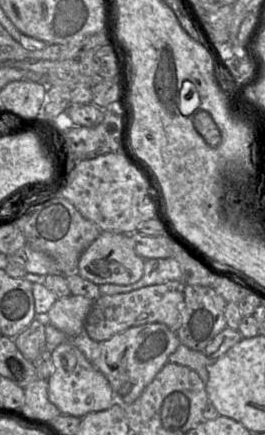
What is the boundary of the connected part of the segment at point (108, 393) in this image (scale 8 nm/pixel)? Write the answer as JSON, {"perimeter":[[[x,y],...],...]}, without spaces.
{"perimeter":[[[68,342],[60,344],[52,351],[52,360],[54,372],[47,379],[48,399],[62,415],[82,419],[91,412],[109,409],[116,402],[116,396],[107,378],[77,347]]]}

